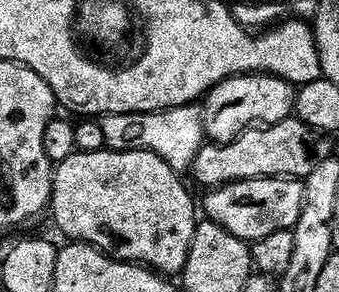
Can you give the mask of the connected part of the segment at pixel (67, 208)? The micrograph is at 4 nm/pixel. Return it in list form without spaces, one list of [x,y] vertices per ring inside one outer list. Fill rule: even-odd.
[[[105,148],[96,152],[84,152],[83,150],[75,150],[72,156],[68,156],[63,162],[57,163],[53,167],[52,177],[50,180],[50,204],[49,213],[54,213],[54,222],[58,225],[58,230],[62,234],[67,234],[67,239],[76,242],[87,242],[90,246],[95,246],[101,250],[103,254],[120,262],[133,262],[141,264],[163,276],[181,275],[186,257],[188,256],[188,248],[192,244],[192,236],[196,225],[196,217],[194,218],[194,206],[196,210],[196,202],[190,199],[190,194],[186,191],[186,186],[181,182],[179,171],[173,170],[168,164],[164,164],[164,160],[160,160],[160,156],[156,156],[147,150],[107,150]]]

